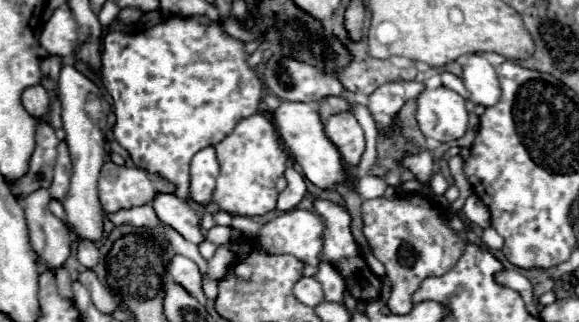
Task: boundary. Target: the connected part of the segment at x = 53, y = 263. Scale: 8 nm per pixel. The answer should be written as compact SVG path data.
M36 190L32 192L22 208L26 212L30 246L38 258L38 262L52 274L64 266L70 256L70 238L68 228L62 220L58 220L52 212L48 212L50 192Z

